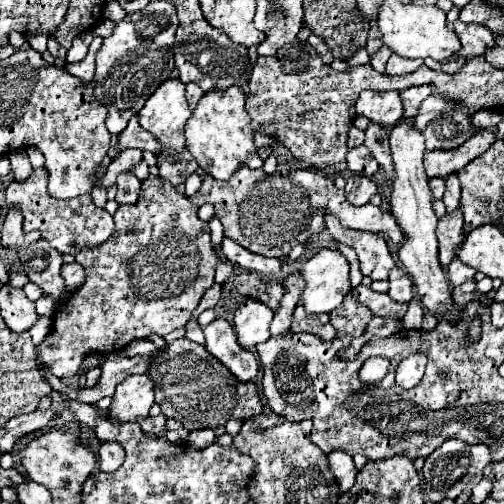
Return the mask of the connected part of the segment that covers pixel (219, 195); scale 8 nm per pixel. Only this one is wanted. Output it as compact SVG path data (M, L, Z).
M290 164L290 168L284 170L284 174L266 174L244 166L238 168L226 182L218 182L212 180L212 176L202 174L202 186L190 200L192 204L210 202L214 206L216 218L224 226L224 236L232 238L234 242L238 242L254 254L270 258L286 258L296 244L306 244L320 236L326 230L326 210L338 216L344 228L382 234L390 238L396 246L400 246L400 242L404 240L390 212L382 212L374 204L348 204L344 200L342 190L332 184L332 178L322 176L320 170L296 168L294 164Z

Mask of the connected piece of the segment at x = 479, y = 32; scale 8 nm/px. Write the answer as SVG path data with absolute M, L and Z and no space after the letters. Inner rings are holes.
M460 20L454 22L454 32L460 38L460 52L456 56L460 58L474 58L486 52L486 48L496 46L496 38L490 28L482 24L464 24Z

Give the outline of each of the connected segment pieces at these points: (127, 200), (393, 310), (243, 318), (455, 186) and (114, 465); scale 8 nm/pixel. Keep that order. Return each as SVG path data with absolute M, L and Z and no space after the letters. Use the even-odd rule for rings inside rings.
M120 174L116 186L118 186L116 194L118 204L136 204L140 194L140 180L134 174Z
M356 286L350 290L352 296L356 296L358 304L364 304L374 316L404 316L408 304L396 304L388 294L374 292L372 288L366 286Z
M248 298L234 312L234 330L238 336L238 344L244 350L256 350L256 346L270 338L268 324L274 312L258 300Z
M450 174L446 178L446 192L444 192L444 204L446 204L446 212L454 212L460 204L460 182L454 174Z
M102 442L98 452L98 464L102 472L114 472L124 462L124 448L118 442Z

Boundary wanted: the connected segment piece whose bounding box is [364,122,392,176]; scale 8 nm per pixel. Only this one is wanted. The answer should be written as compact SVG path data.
M370 122L368 128L366 128L366 146L368 150L372 152L372 156L376 158L376 162L392 176L392 156L390 156L390 144L388 144L388 132L376 124L376 122Z

